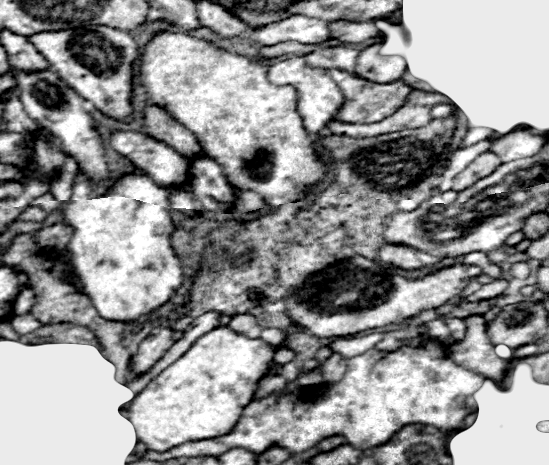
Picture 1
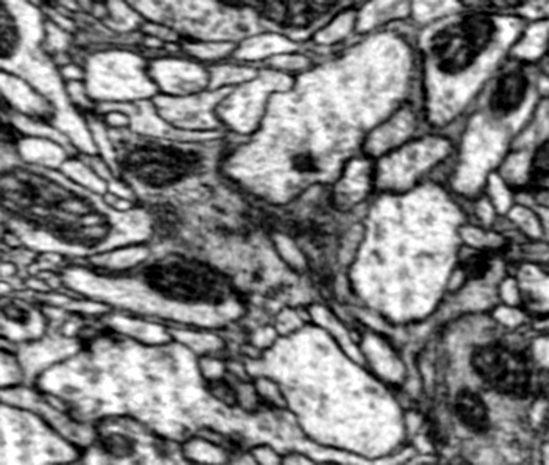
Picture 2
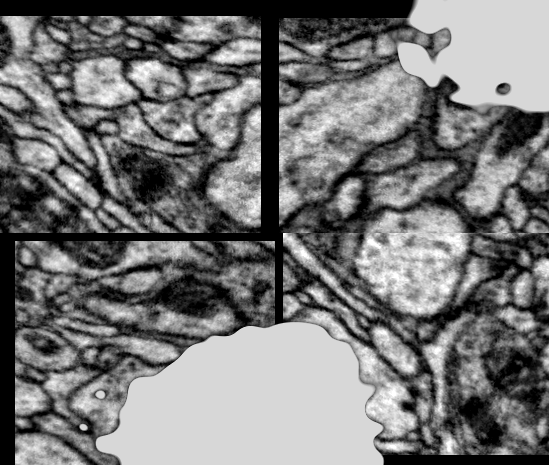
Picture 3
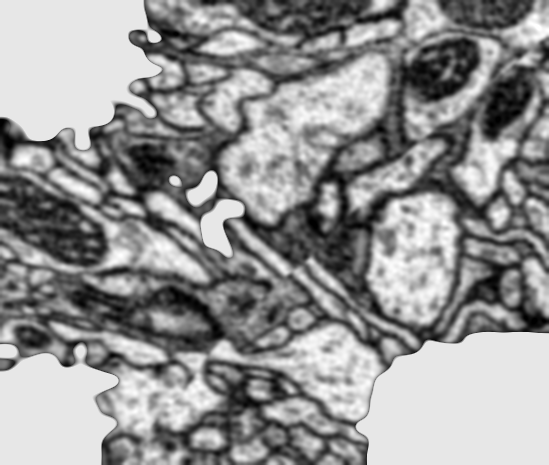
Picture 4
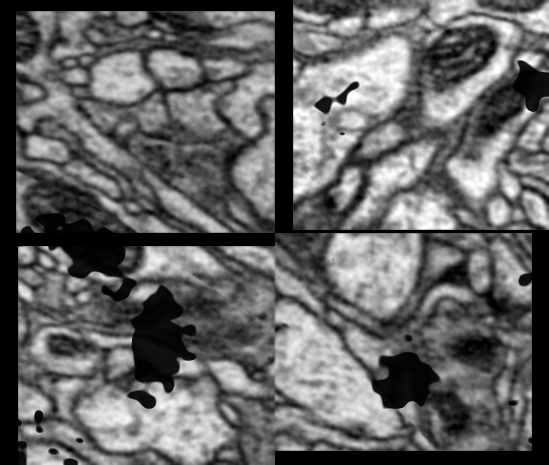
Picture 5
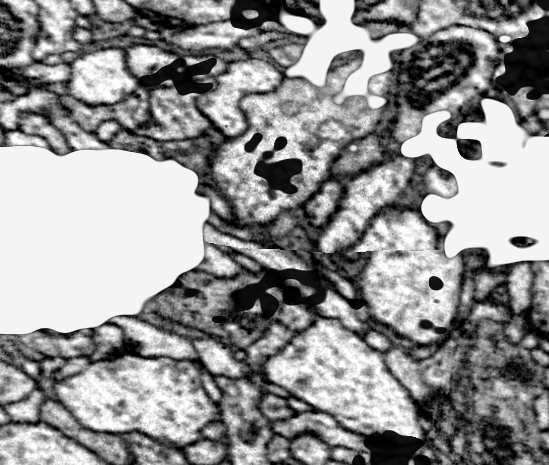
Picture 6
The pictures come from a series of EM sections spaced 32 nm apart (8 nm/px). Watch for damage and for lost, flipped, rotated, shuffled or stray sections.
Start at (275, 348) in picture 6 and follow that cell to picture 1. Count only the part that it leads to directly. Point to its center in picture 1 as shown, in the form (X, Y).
(271, 336)

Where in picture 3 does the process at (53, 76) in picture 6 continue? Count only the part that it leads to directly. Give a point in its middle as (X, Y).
(61, 81)

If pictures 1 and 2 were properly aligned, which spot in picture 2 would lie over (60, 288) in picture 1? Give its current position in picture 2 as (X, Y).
(473, 282)

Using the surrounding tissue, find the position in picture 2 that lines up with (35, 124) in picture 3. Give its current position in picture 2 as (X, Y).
(41, 121)

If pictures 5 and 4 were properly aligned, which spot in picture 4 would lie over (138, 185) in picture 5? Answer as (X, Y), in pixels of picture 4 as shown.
(121, 189)

